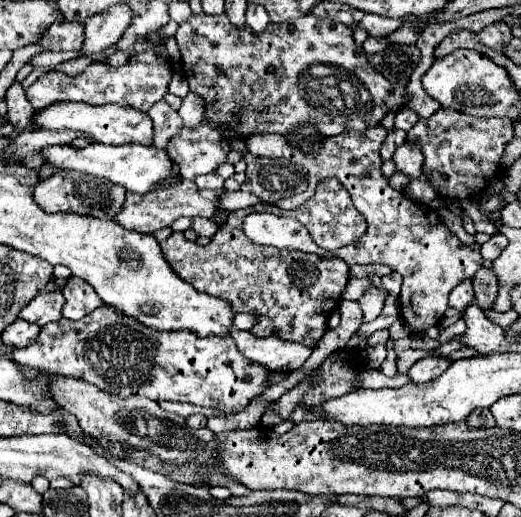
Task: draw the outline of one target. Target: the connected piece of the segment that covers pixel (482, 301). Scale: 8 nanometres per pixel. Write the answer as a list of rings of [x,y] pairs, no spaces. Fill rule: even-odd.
[[[486,267],[478,269],[476,275],[472,277],[472,287],[474,287],[474,293],[476,293],[476,305],[482,311],[492,309],[496,295],[498,295],[498,287],[500,287],[500,281],[494,275],[494,271],[486,269]]]

